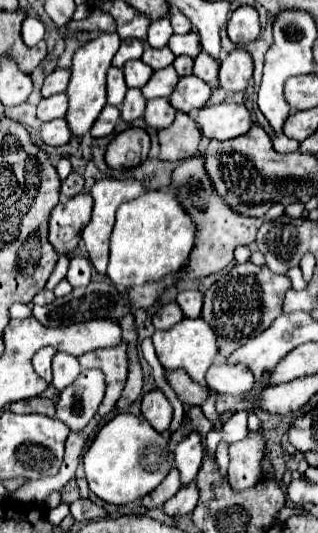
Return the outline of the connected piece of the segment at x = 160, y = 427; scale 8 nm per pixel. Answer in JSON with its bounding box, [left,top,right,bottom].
[141,389,173,431]

